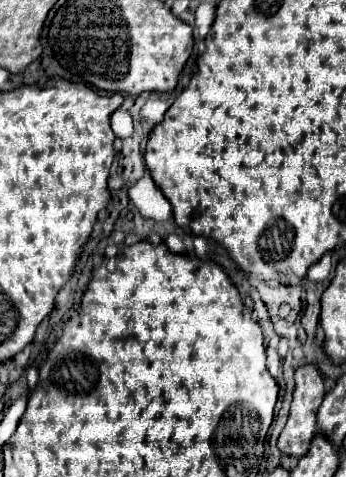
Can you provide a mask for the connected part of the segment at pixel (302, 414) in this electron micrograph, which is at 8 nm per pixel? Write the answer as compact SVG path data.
M307 364L295 372L295 392L291 402L289 420L279 436L279 450L289 456L305 456L309 444L315 436L315 410L323 402L325 386L319 370L313 364Z

